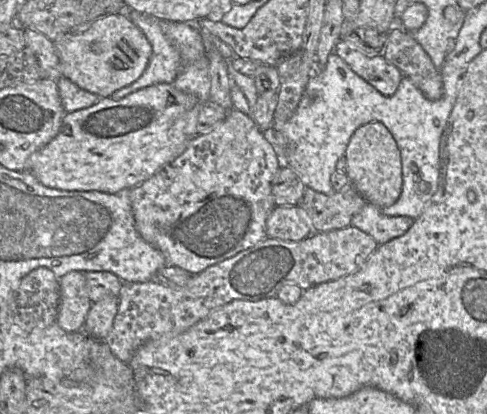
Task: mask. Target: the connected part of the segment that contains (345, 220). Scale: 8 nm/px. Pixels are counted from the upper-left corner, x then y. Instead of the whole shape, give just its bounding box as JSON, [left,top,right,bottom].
[299,184,367,232]

